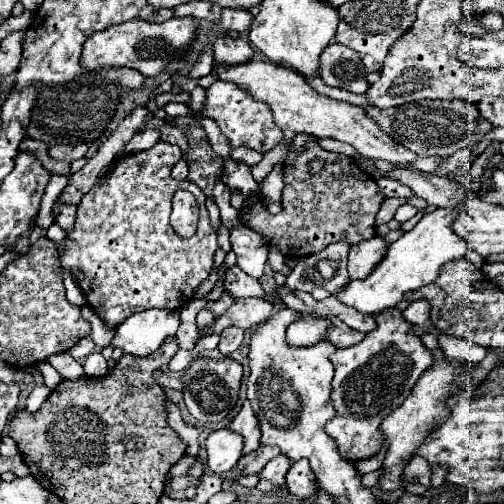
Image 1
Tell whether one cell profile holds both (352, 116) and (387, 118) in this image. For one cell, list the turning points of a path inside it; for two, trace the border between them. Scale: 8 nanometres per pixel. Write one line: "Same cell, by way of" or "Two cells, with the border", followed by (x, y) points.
Two cells, with the border (304, 76), (304, 79), (319, 94), (363, 108), (366, 115), (370, 119), (377, 121), (377, 124), (394, 141), (413, 151), (419, 158)

